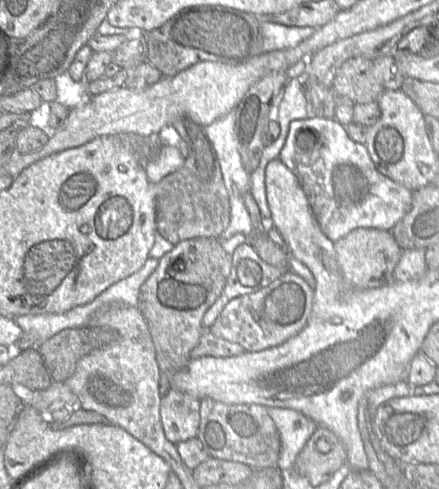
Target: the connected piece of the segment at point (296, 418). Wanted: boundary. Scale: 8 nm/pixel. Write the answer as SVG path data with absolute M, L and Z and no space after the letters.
M268 406L267 411L277 427L281 441L278 467L282 472L290 472L294 470L299 453L319 424L297 410Z

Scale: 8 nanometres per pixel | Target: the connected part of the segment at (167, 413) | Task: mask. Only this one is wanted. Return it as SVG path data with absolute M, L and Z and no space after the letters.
M170 389L160 401L160 417L166 438L177 444L197 437L200 424L200 399Z

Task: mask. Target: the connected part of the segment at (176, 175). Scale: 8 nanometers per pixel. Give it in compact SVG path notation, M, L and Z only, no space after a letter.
M179 114L171 125L177 130L188 147L188 156L183 166L155 184L157 231L172 244L197 237L219 238L230 223L230 201L215 149L205 128L188 114Z

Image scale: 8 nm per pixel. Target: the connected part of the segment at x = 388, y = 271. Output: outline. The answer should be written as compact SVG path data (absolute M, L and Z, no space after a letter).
M356 228L334 245L344 279L358 289L373 289L389 283L403 251L391 231L375 228Z

